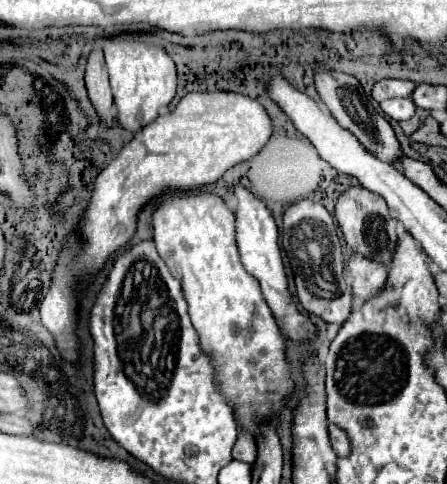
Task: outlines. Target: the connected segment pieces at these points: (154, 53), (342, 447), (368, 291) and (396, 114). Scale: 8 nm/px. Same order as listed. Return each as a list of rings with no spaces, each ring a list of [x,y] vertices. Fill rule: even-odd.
[[[134,36],[110,38],[104,46],[106,66],[110,74],[110,88],[114,106],[118,110],[118,124],[128,132],[138,132],[154,122],[172,102],[176,94],[176,68],[172,58],[158,46],[144,44]]]
[[[330,424],[330,426],[328,426],[328,434],[330,434],[330,444],[332,444],[336,456],[344,456],[344,454],[348,454],[348,450],[350,450],[350,442],[348,442],[344,430],[340,430],[338,426]]]
[[[352,256],[348,262],[350,286],[352,294],[368,300],[376,290],[380,290],[386,282],[386,270],[382,264],[366,260],[362,256]]]
[[[392,98],[392,100],[384,100],[380,102],[380,108],[384,114],[388,114],[390,118],[394,118],[396,122],[402,122],[402,120],[410,120],[416,112],[416,106],[410,98]]]

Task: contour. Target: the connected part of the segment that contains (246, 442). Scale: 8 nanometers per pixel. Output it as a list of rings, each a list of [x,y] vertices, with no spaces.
[[[238,432],[238,440],[236,440],[234,448],[232,448],[232,458],[252,466],[256,462],[256,454],[258,454],[258,448],[256,448],[254,440],[250,436]]]

